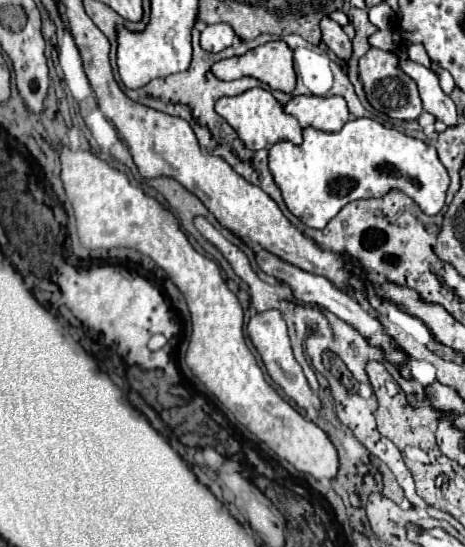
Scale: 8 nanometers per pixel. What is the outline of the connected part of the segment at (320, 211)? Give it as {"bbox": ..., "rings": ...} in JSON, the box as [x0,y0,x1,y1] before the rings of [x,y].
{"bbox":[269,119,449,229],"rings":[[[353,119],[337,133],[325,133],[313,127],[303,129],[303,143],[293,145],[289,141],[281,141],[269,149],[269,169],[279,185],[287,209],[299,217],[305,225],[315,229],[325,229],[327,223],[351,201],[357,199],[379,199],[387,195],[387,191],[403,191],[411,197],[425,215],[437,215],[445,205],[445,195],[449,187],[449,175],[443,163],[437,157],[435,147],[407,137],[397,129],[385,127],[375,119]]]}

